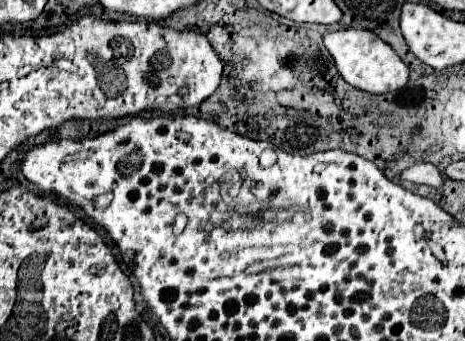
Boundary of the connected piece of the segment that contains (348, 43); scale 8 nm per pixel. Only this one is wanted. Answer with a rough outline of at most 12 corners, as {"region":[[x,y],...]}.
{"region":[[370,30],[324,36],[340,76],[368,94],[402,90],[408,66]]}

